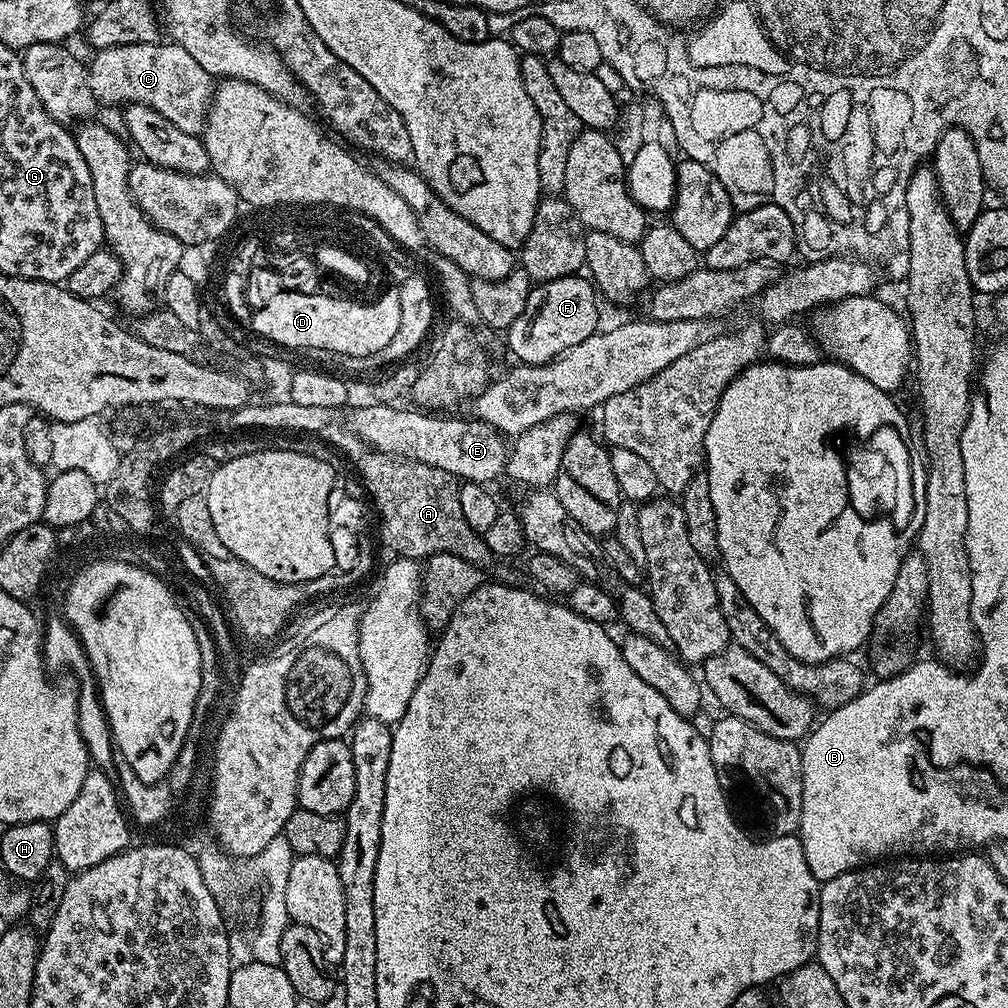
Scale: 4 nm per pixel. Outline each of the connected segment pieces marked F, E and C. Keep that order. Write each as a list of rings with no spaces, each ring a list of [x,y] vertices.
[[[580,274],[537,283],[530,298],[526,298],[526,310],[522,310],[506,329],[509,350],[521,365],[544,364],[558,358],[563,351],[590,338],[601,327],[596,300],[598,292],[591,279]]]
[[[391,403],[349,407],[343,427],[358,439],[365,440],[369,449],[438,467],[464,482],[487,485],[492,482],[488,480],[505,471],[510,452],[506,444],[504,448],[505,439],[501,433],[491,425],[477,418],[459,420],[452,416],[456,414],[427,414],[422,410],[403,412],[396,407]]]
[[[161,42],[102,48],[90,60],[92,72],[87,72],[85,65],[63,43],[35,44],[23,49],[22,59],[26,78],[30,78],[30,86],[34,86],[34,94],[38,94],[46,114],[62,125],[72,126],[77,121],[95,117],[98,105],[145,104],[158,110],[162,118],[174,122],[178,130],[186,130],[186,134],[200,136],[204,131],[214,78],[177,44]]]

